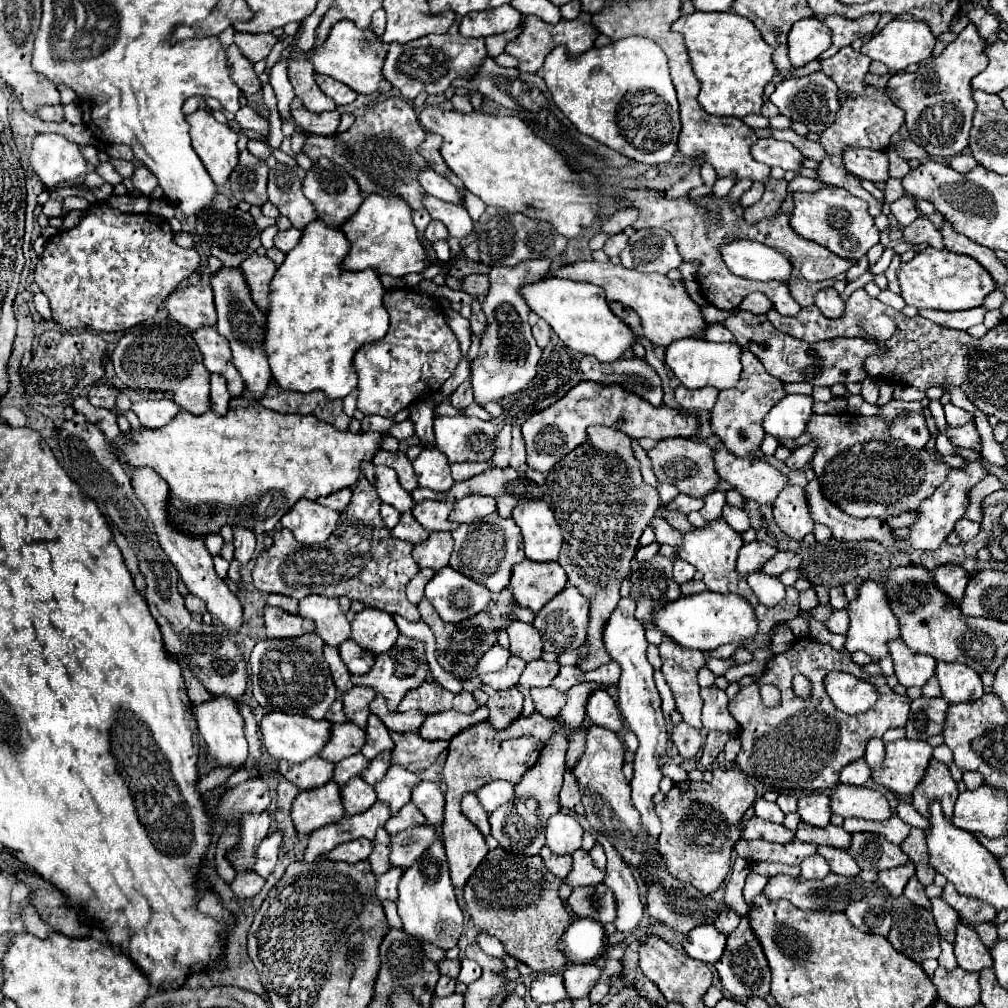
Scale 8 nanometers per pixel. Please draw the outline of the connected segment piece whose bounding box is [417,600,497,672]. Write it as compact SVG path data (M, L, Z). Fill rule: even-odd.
M421 600L419 604L419 612L421 612L421 620L433 630L435 640L437 640L437 662L447 670L447 672L467 672L471 670L477 660L497 642L497 634L491 628L491 620L489 614L481 612L475 618L469 618L467 622L459 622L459 624L447 624L441 618L437 618L435 608L427 602Z

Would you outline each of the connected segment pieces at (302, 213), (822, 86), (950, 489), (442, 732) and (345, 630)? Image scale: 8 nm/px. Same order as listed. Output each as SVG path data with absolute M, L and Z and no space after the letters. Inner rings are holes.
M277 164L269 168L269 200L279 208L281 216L287 216L293 228L303 230L317 218L313 204L305 198L297 172L291 166Z
M813 72L809 76L801 78L787 78L775 86L775 92L769 96L769 100L779 108L779 112L795 122L803 122L809 132L823 132L829 124L835 122L839 100L837 100L837 86L833 80L829 80L821 72Z
M965 460L965 466L959 468L959 470L951 470L947 474L947 480L929 496L921 502L921 506L917 508L917 522L913 522L909 528L911 528L911 534L907 536L909 544L915 548L915 550L937 550L945 538L953 532L953 526L959 518L965 516L965 510L967 510L967 504L969 504L969 490L981 482L985 476L987 476L987 468L979 462L979 460Z
M477 708L475 714L465 716L461 712L439 712L439 714L431 714L425 718L425 722L421 724L419 732L421 738L425 740L451 740L453 736L457 736L459 732L463 732L465 728L471 728L475 724L485 722L489 716L487 708Z
M309 594L299 602L299 616L315 622L315 632L329 646L341 646L351 638L351 624L339 608L337 598Z

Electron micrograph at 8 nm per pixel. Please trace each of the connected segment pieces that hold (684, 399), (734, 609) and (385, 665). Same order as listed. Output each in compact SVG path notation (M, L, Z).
M685 386L675 388L675 400L687 412L709 412L717 400L717 394L719 390L715 388L699 388L699 390L689 390Z
M717 592L681 596L679 600L657 608L651 616L651 624L679 646L701 652L711 652L723 644L741 642L757 634L757 618L753 608L737 594L717 594Z
M399 636L399 640L395 642L395 646L393 646L391 650L387 650L385 654L377 654L377 656L375 656L375 664L373 664L373 668L371 668L367 674L363 674L363 676L353 676L353 684L373 688L373 690L379 692L381 696L385 696L389 710L397 710L397 704L403 700L403 696L405 696L409 690L421 686L421 682L425 680L427 668L429 668L429 664L427 664L427 660L425 660L423 644L417 642L417 640L411 640L411 638Z

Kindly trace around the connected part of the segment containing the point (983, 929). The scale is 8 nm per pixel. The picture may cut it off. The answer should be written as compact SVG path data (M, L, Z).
M981 922L981 924L969 924L973 930L977 930L981 942L989 948L997 940L997 926L995 922Z

